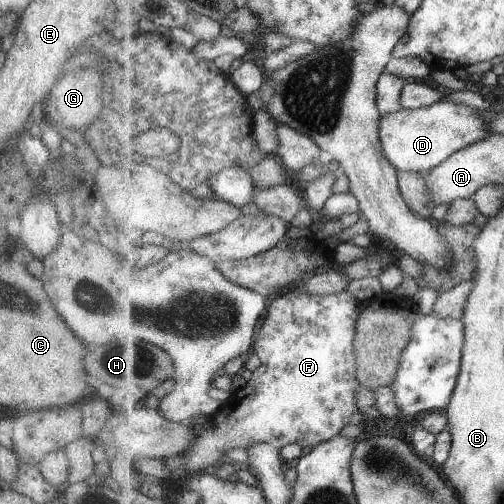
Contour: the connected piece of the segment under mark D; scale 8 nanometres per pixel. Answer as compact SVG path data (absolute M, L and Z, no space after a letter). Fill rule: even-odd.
M441 101L422 109L401 109L388 113L381 118L381 140L385 156L399 172L413 171L424 177L429 176L432 170L466 146L490 136L489 123L485 122L481 112L466 104Z

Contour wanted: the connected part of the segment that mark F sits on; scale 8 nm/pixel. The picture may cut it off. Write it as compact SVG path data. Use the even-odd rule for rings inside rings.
M294 290L275 297L267 318L263 320L262 329L258 332L255 347L262 366L253 372L248 383L234 389L233 398L221 414L211 418L209 424L191 424L197 431L193 450L188 455L166 459L173 468L172 482L178 485L190 473L214 471L224 461L229 461L226 452L231 448L249 450L250 446L264 442L280 449L292 443L302 448L316 448L337 438L348 424L363 427L364 414L356 404L356 388L360 383L357 374L357 327L365 304L347 291L334 295L310 295Z

